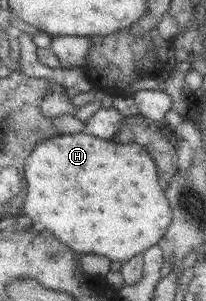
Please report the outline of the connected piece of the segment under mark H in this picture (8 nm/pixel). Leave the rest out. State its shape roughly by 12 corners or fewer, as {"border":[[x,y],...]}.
{"border":[[57,134],[25,158],[23,212],[121,263],[171,222],[137,144]]}

